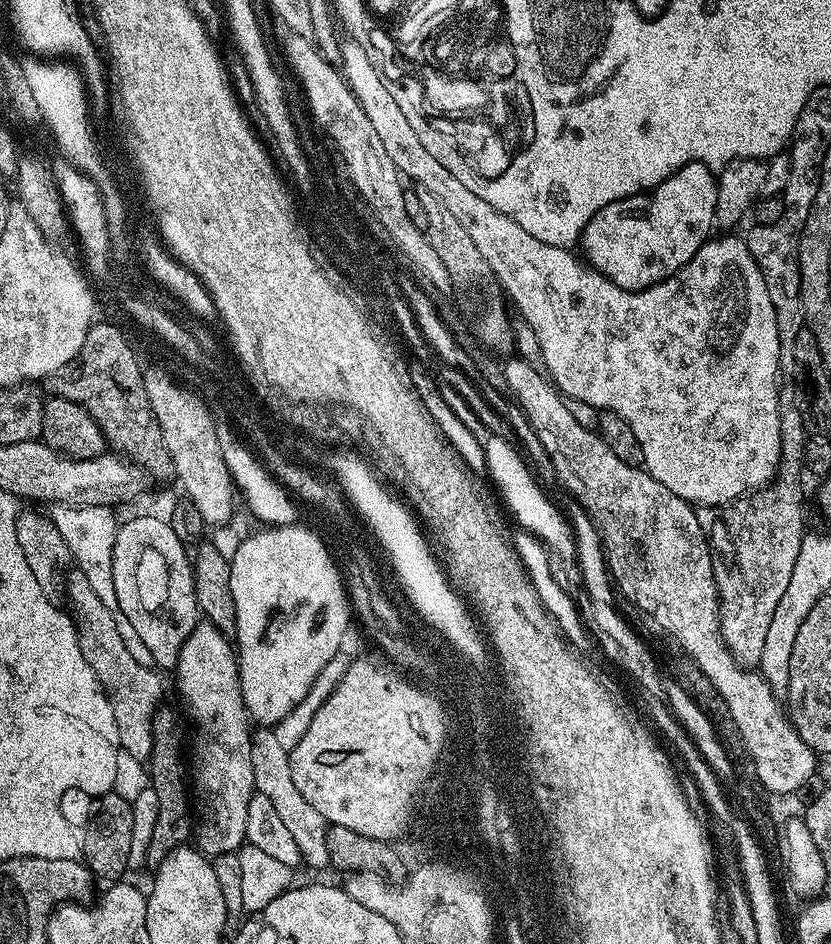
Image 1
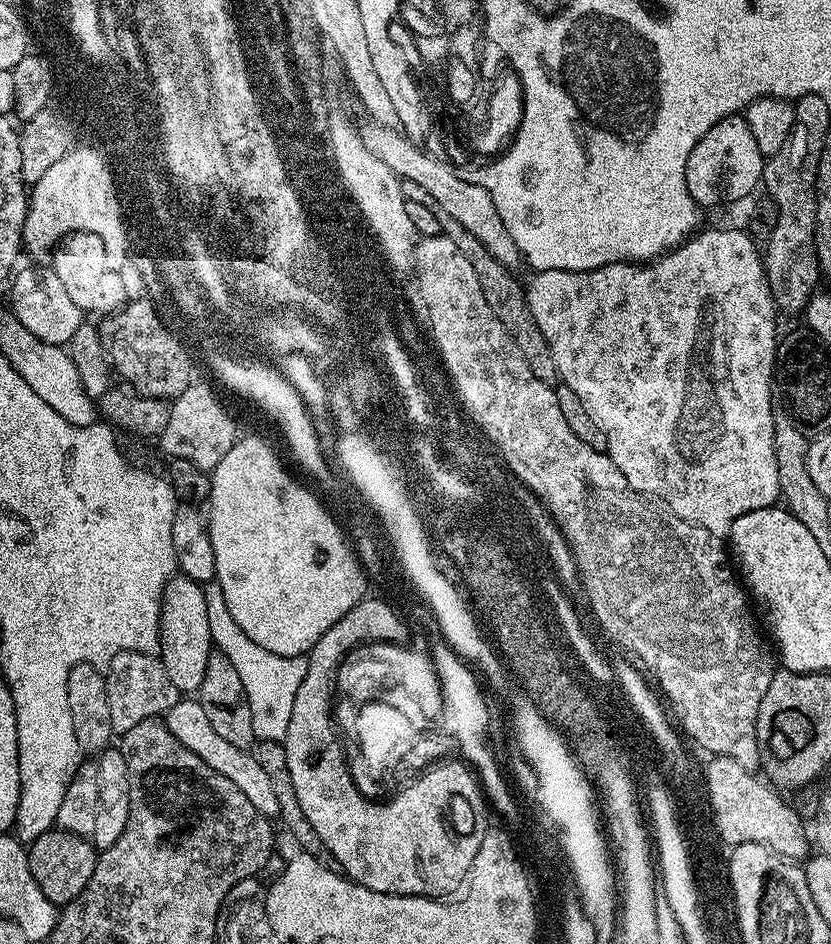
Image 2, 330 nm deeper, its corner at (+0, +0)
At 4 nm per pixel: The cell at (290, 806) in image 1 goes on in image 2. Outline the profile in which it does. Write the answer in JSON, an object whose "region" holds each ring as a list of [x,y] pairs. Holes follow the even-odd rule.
{"region":[[[180,699],[167,712],[166,723],[170,734],[174,734],[174,738],[178,738],[182,746],[186,746],[186,750],[198,754],[198,758],[202,758],[202,762],[206,762],[210,770],[222,774],[222,778],[230,778],[230,782],[234,782],[234,786],[238,786],[238,790],[242,790],[242,794],[250,798],[254,810],[258,810],[263,816],[269,818],[279,817],[280,807],[278,798],[274,795],[271,778],[262,771],[262,766],[258,766],[256,757],[251,751],[233,746],[231,742],[226,742],[226,738],[221,738],[217,734],[214,726],[210,726],[210,718],[206,718],[206,710],[202,710],[199,699]]]}

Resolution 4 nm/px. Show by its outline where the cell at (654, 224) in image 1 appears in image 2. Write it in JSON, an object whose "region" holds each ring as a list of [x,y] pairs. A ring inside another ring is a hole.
{"region":[[[743,115],[727,116],[710,126],[700,141],[688,150],[686,190],[690,190],[690,198],[704,210],[732,204],[761,187],[765,163],[766,157],[758,150],[758,142],[754,142],[754,134],[750,134],[750,126]]]}

